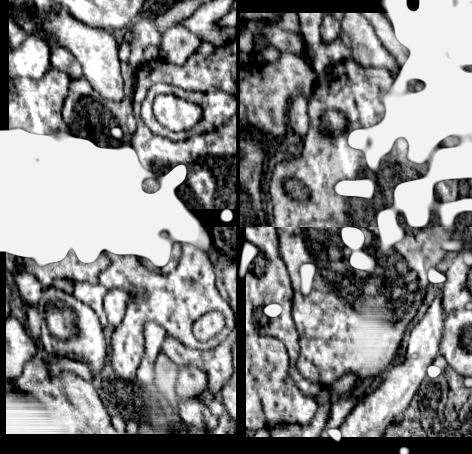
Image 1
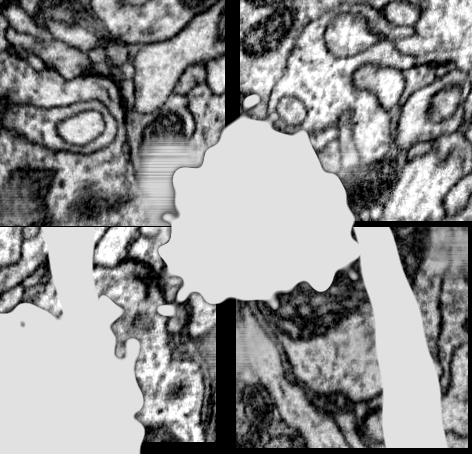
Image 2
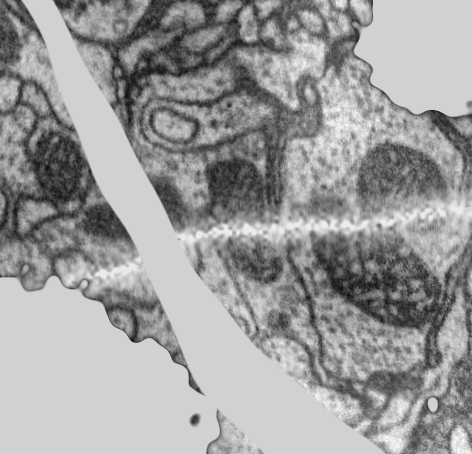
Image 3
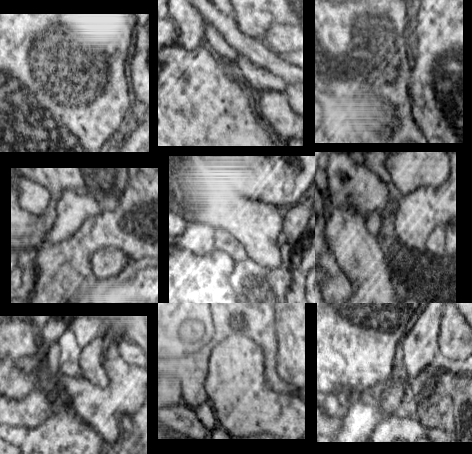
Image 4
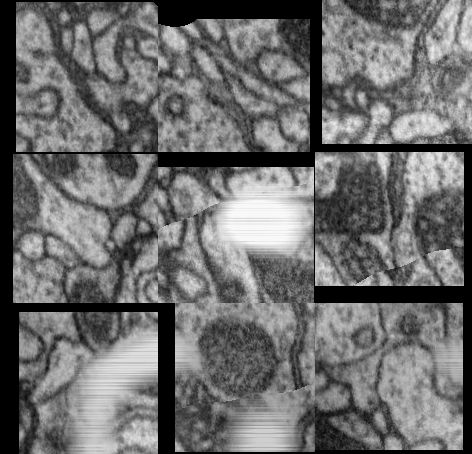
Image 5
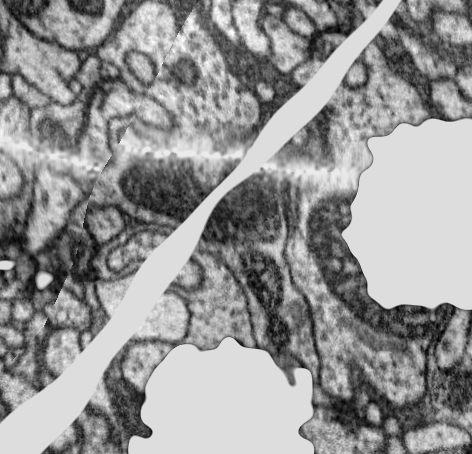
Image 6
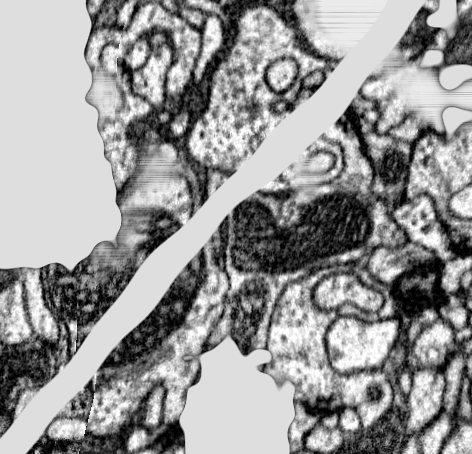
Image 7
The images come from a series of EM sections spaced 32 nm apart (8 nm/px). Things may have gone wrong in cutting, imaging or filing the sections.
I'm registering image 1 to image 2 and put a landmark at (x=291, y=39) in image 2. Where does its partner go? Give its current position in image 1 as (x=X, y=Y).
(x=213, y=255)

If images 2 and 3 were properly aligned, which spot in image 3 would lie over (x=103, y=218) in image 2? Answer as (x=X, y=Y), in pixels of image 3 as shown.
(x=120, y=239)

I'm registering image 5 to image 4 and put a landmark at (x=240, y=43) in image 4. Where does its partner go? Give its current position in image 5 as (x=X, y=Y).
(x=232, y=72)

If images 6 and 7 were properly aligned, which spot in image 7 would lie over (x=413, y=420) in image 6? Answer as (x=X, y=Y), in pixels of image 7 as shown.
(x=97, y=447)

